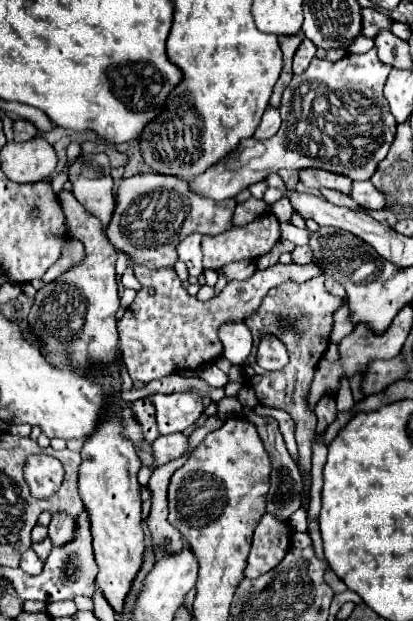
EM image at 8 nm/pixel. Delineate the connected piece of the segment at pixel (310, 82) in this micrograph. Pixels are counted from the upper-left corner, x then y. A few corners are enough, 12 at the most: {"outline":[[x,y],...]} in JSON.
{"outline":[[377,49],[293,75],[243,167],[187,179],[229,199],[281,167],[369,179],[397,127]]}

